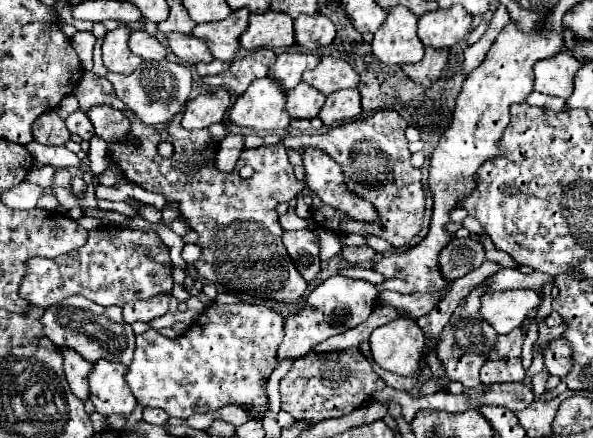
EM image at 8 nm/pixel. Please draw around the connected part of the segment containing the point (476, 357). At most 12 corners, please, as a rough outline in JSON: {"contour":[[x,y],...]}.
{"contour":[[471,292],[441,332],[437,358],[445,374],[429,378],[419,396],[481,384],[479,370],[495,344]]}

